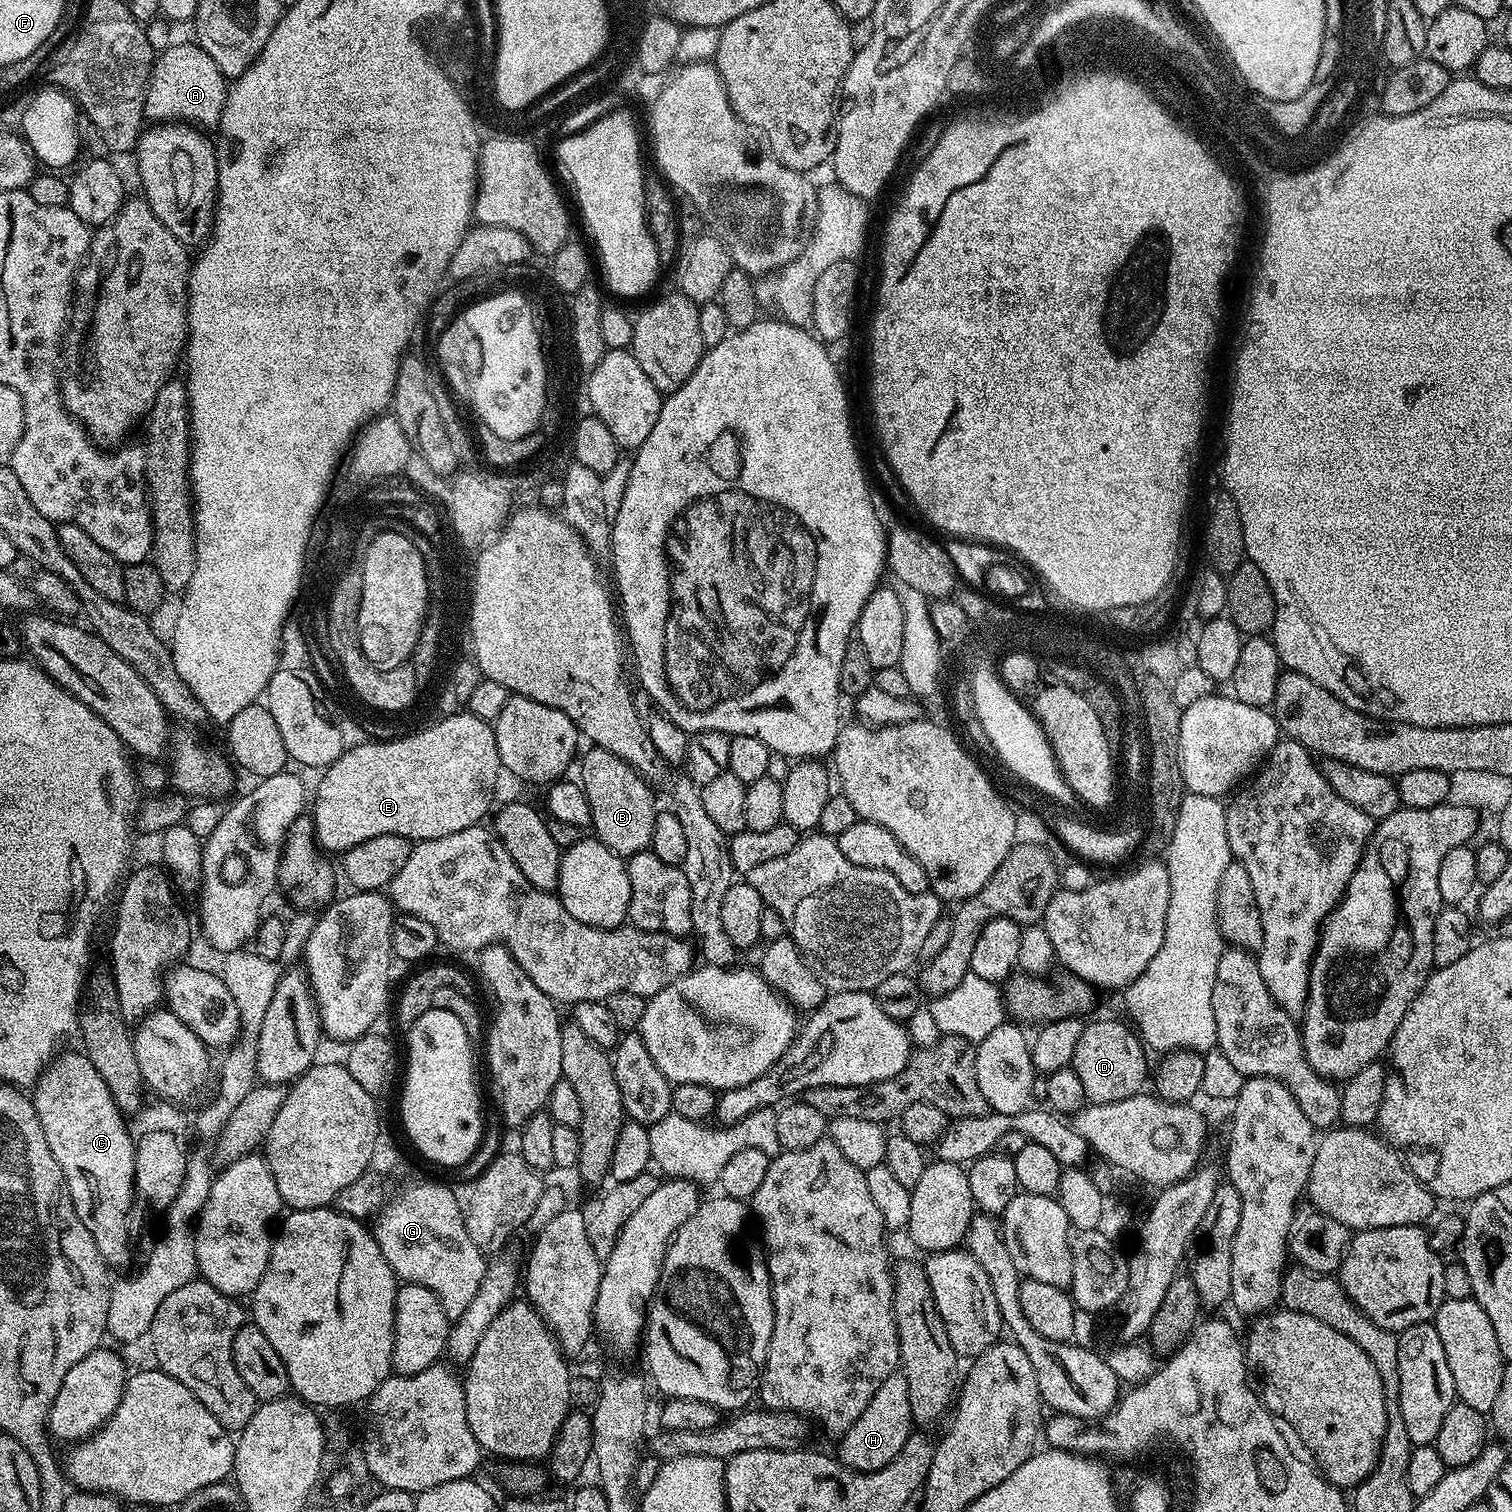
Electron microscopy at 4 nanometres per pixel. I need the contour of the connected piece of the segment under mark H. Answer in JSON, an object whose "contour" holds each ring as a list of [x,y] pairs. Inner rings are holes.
{"contour":[[[897,1370],[878,1386],[874,1398],[870,1398],[866,1410],[862,1410],[862,1418],[846,1430],[844,1436],[839,1437],[840,1452],[838,1458],[841,1463],[857,1472],[876,1472],[882,1466],[888,1465],[894,1457],[906,1446],[906,1440],[914,1432],[911,1418],[909,1385],[903,1371]]]}

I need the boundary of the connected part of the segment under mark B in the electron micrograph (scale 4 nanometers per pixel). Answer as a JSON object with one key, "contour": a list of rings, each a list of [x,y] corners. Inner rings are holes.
{"contour":[[[589,747],[589,752],[579,757],[579,783],[584,785],[584,793],[590,802],[590,825],[595,839],[604,843],[610,851],[621,858],[627,858],[645,851],[651,845],[654,822],[658,805],[653,785],[640,775],[618,754],[610,754],[605,748]]]}

